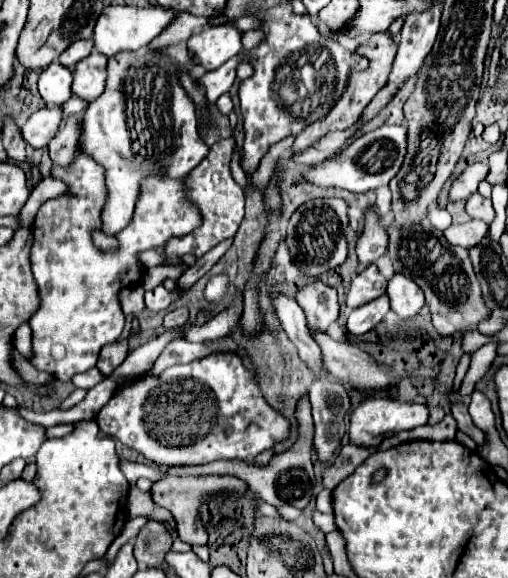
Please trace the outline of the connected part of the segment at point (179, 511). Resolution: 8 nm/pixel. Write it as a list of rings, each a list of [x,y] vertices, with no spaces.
[[[166,476],[162,480],[158,480],[156,484],[152,484],[152,500],[162,506],[162,508],[168,508],[176,520],[176,530],[178,530],[178,536],[182,542],[190,544],[190,546],[206,546],[206,540],[208,540],[208,534],[206,530],[202,528],[202,522],[198,520],[198,508],[204,500],[204,496],[212,494],[212,492],[220,492],[220,490],[234,490],[234,492],[244,492],[246,490],[246,484],[244,480],[238,480],[234,476]]]

